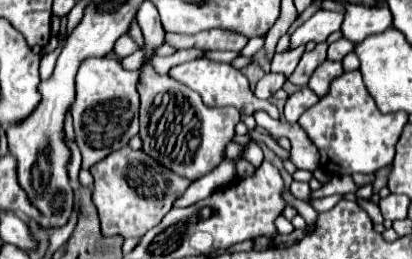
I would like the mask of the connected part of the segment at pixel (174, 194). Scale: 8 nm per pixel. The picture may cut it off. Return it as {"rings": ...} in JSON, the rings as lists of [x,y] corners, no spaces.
{"rings":[[[128,145],[112,151],[106,159],[90,167],[94,177],[92,199],[100,213],[104,235],[142,237],[148,229],[160,223],[162,215],[168,213],[172,203],[188,189],[188,181],[172,175],[166,167],[158,165],[144,151],[134,151]]]}

